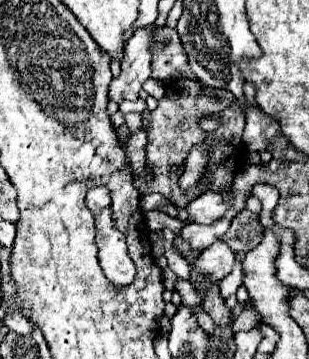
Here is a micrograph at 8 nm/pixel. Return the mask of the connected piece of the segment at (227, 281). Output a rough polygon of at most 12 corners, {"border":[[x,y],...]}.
{"border":[[242,265],[220,281],[222,297],[228,299],[242,285]]}

